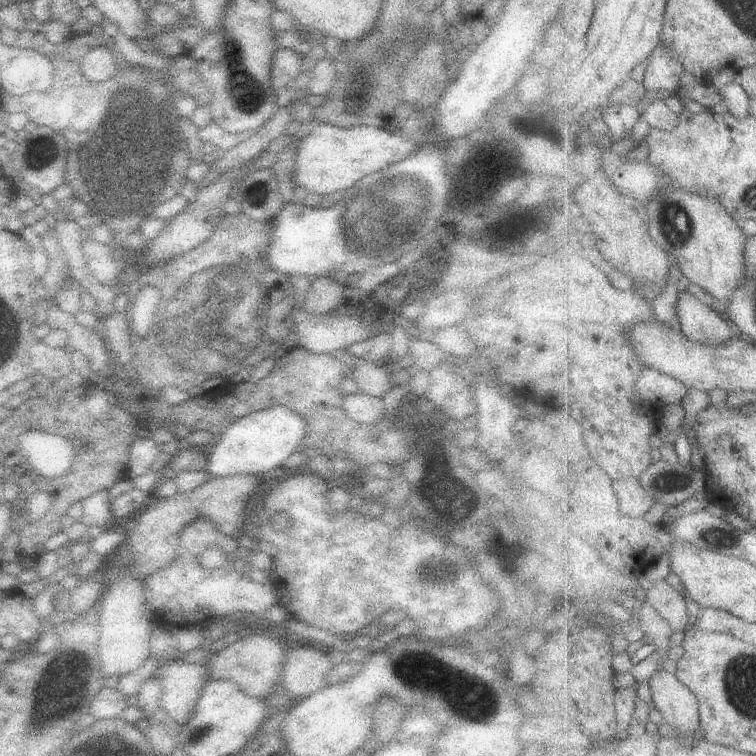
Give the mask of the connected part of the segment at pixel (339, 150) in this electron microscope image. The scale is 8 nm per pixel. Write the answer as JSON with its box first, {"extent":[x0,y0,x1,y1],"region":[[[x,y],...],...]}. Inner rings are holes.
{"extent":[293,124,418,196],"region":[[[318,124],[304,137],[300,137],[295,158],[293,185],[306,192],[316,192],[320,196],[337,190],[348,190],[364,176],[378,172],[390,164],[396,164],[410,156],[418,146],[404,138],[402,134],[390,134],[374,126],[354,126],[340,128],[332,124]]]}

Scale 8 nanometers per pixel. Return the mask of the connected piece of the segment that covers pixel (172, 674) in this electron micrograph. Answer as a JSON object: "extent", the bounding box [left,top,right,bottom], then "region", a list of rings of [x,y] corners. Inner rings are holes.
{"extent":[156,660,206,724],"region":[[[172,660],[160,666],[156,676],[162,684],[162,708],[174,720],[186,724],[204,688],[206,668],[182,660]]]}

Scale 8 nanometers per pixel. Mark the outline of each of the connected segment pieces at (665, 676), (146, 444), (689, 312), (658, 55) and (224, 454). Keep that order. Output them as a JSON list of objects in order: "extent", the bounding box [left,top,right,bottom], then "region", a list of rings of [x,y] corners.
[{"extent":[649,666,701,743],"region":[[[673,666],[669,667],[666,671],[658,671],[652,677],[649,686],[652,690],[653,702],[656,708],[665,714],[667,724],[670,724],[676,730],[675,738],[685,743],[698,739],[695,734],[696,730],[701,726],[699,698],[687,684],[680,680]]]},{"extent":[128,437,161,480],"region":[[[140,437],[132,445],[128,461],[128,479],[133,480],[161,466],[161,445],[152,437]]]},{"extent":[678,291,735,345],"region":[[[689,291],[680,294],[678,316],[688,338],[702,345],[722,344],[735,336],[730,319]]]},{"extent":[644,42,686,96],"region":[[[663,42],[652,54],[650,62],[644,80],[647,90],[651,93],[669,92],[672,96],[678,94],[680,86],[686,83],[683,78],[686,67],[669,55]]]},{"extent":[207,406,306,477],"region":[[[272,406],[236,420],[208,451],[207,473],[210,477],[227,477],[236,474],[266,474],[280,470],[288,456],[292,456],[306,434],[304,420],[288,408]]]}]

